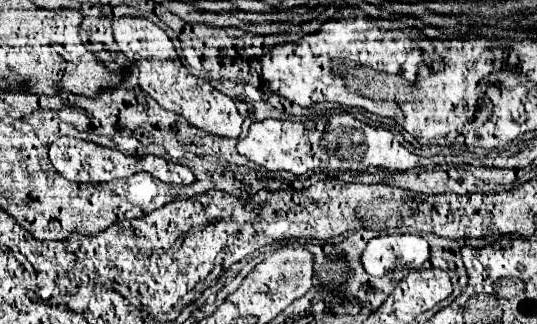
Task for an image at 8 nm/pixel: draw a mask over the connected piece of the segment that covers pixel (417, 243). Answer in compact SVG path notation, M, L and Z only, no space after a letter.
M381 235L367 243L363 267L381 277L395 269L419 269L429 259L429 243L419 235Z

